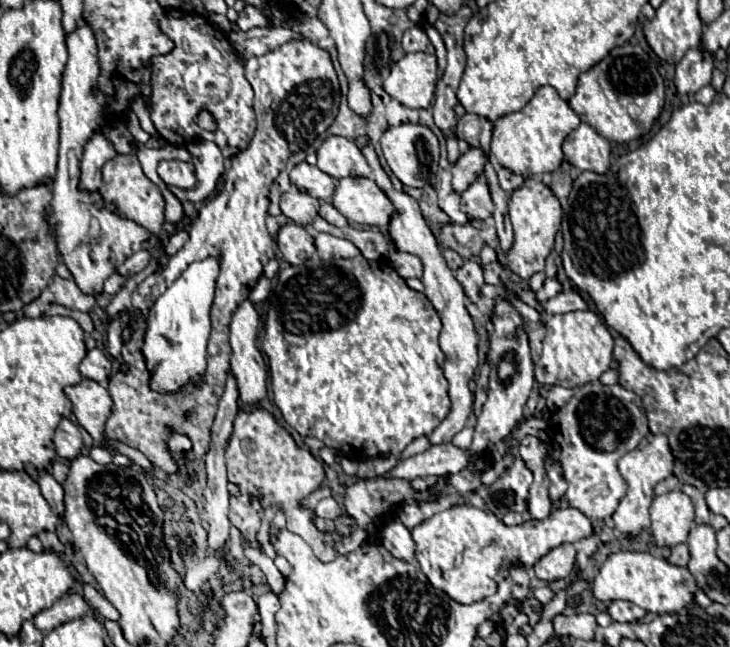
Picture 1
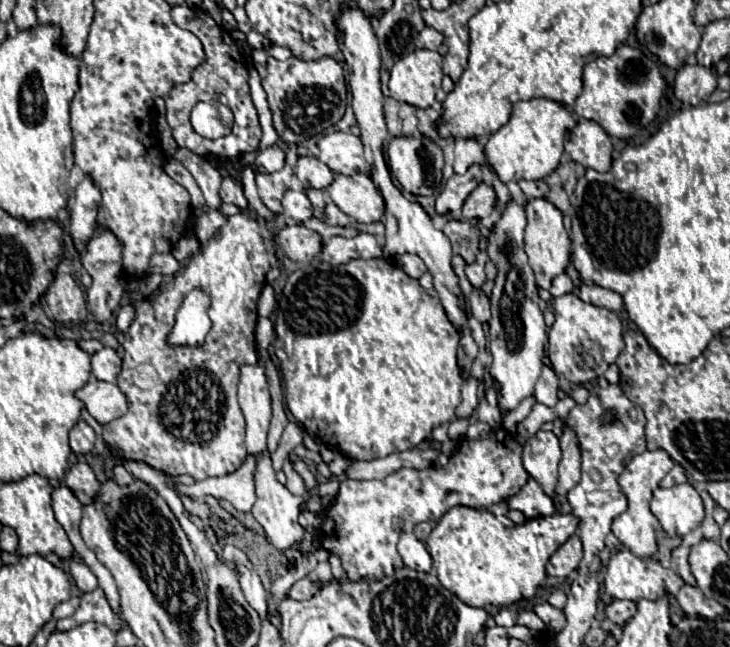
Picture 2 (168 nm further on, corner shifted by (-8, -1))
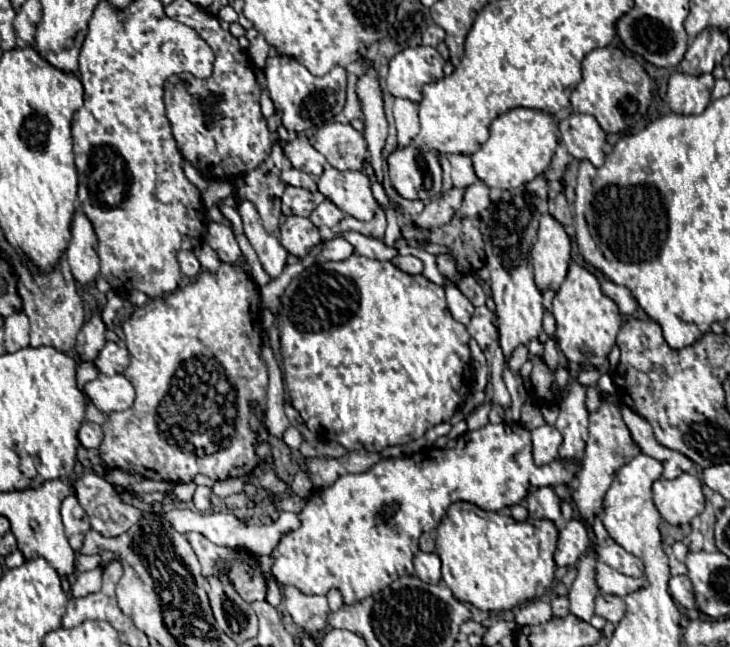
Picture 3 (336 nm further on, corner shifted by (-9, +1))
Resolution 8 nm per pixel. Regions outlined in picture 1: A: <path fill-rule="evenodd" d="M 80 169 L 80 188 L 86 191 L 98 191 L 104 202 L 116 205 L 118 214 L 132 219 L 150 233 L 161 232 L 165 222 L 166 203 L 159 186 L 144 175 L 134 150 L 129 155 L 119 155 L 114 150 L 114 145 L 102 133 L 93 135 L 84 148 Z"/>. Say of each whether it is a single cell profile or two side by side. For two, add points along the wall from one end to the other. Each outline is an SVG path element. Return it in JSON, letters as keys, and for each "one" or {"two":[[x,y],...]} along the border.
{"A":{"two":[[116,153],[101,167],[101,182],[97,188],[98,190]]}}

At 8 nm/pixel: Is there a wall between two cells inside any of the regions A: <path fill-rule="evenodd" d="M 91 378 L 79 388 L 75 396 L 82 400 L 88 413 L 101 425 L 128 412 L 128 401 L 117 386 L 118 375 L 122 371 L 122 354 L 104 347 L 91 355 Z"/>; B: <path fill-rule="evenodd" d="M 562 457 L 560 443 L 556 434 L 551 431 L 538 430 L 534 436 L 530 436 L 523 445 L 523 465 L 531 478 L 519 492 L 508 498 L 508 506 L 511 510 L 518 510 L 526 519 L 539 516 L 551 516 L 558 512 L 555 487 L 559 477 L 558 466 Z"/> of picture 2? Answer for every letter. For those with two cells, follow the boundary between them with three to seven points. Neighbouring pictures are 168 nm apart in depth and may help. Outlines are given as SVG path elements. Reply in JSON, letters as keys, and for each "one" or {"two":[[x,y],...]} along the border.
{"A":{"two":[[92,376],[104,381],[116,383]]},"B":{"two":[[531,478],[548,495],[555,498]]}}

